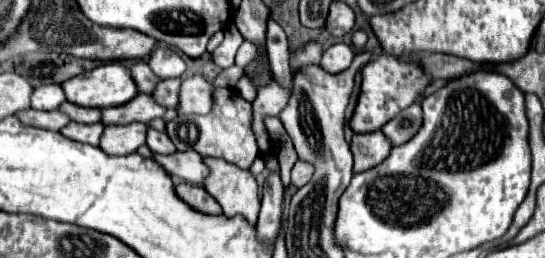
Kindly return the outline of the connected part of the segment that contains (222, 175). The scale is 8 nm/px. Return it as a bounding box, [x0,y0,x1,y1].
[203,158,261,224]

